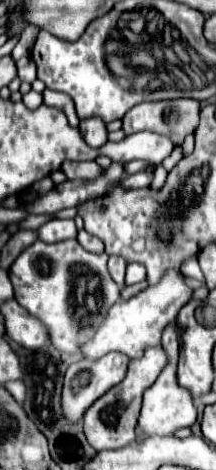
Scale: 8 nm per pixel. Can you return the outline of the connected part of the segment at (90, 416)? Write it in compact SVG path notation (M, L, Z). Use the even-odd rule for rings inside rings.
M160 343L160 347L146 347L144 355L140 359L132 359L128 363L128 371L126 371L126 377L122 379L122 383L114 385L110 391L106 391L106 395L102 395L98 401L94 401L86 409L84 433L96 451L122 449L136 439L136 423L138 423L138 415L142 409L142 393L158 379L158 375L166 367L168 359L170 357L166 355L166 349L162 347L162 343Z

